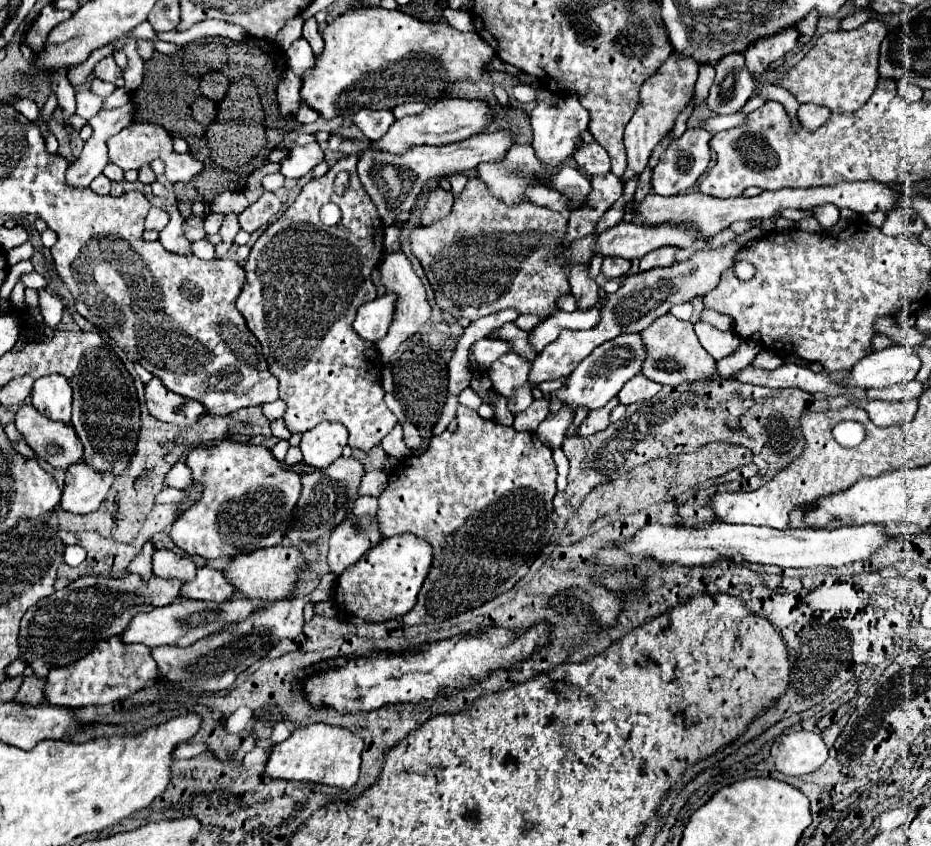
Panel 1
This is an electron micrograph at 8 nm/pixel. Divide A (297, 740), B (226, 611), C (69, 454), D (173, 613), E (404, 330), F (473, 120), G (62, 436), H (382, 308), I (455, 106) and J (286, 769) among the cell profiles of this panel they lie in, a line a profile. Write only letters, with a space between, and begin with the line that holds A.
A J
B D
C G
E
F I
H

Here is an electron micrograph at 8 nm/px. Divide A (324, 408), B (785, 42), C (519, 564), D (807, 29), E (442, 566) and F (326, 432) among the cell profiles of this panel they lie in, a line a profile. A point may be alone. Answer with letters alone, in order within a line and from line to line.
A
B
C E
D
F

